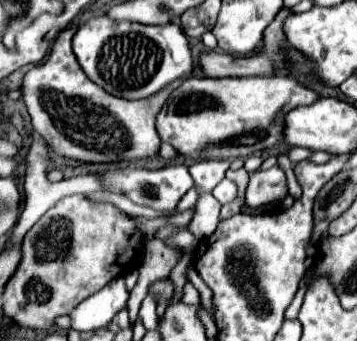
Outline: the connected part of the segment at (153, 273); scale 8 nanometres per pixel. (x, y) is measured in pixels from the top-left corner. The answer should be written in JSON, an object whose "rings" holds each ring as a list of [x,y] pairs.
{"rings":[[[157,238],[145,242],[145,256],[139,266],[139,280],[137,286],[131,290],[131,298],[127,304],[131,322],[135,322],[141,300],[147,296],[151,284],[169,278],[171,270],[177,266],[181,256],[183,256],[183,248],[179,246],[167,246],[163,240]]]}

